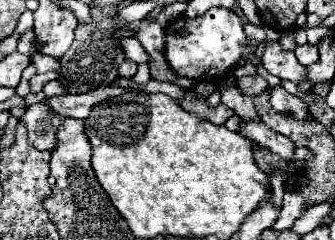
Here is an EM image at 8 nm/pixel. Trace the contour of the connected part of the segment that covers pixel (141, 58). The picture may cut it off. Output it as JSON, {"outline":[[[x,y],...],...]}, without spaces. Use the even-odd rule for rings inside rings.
{"outline":[[[136,38],[124,40],[124,50],[128,52],[128,58],[134,60],[136,64],[146,64],[146,62],[148,62],[148,54],[144,52],[142,44],[140,44]]]}

